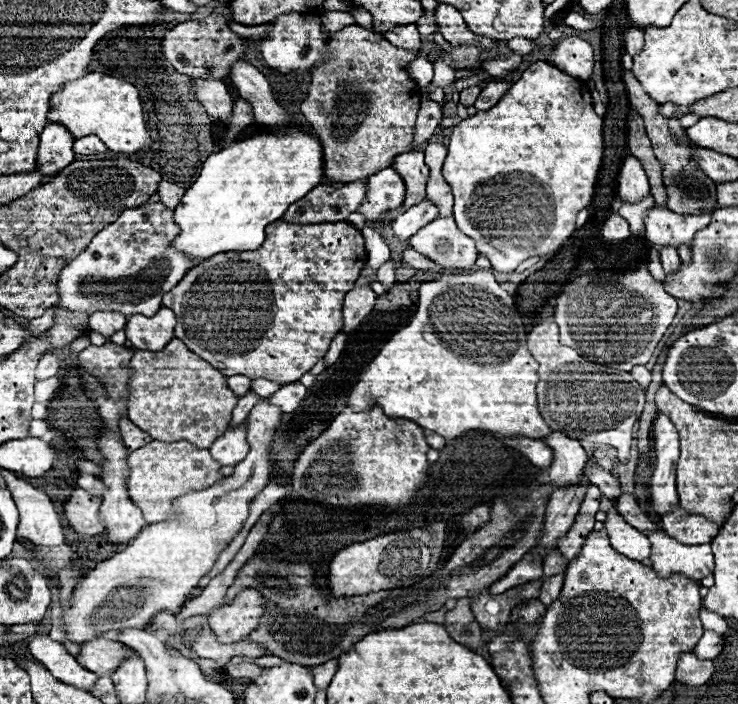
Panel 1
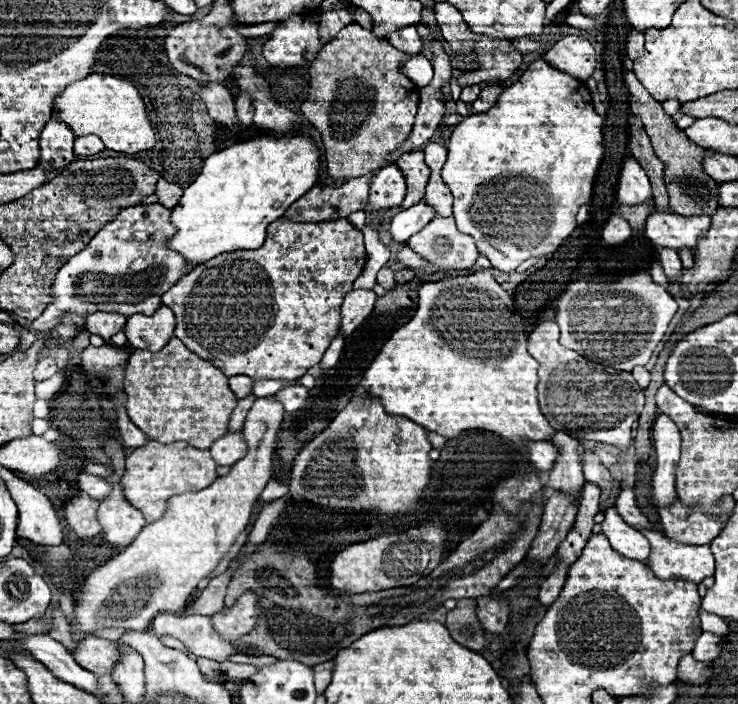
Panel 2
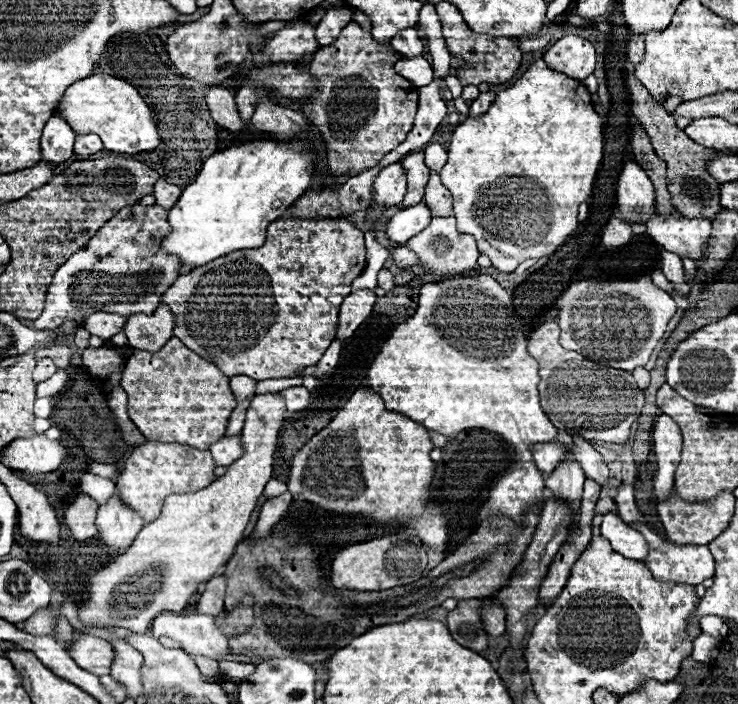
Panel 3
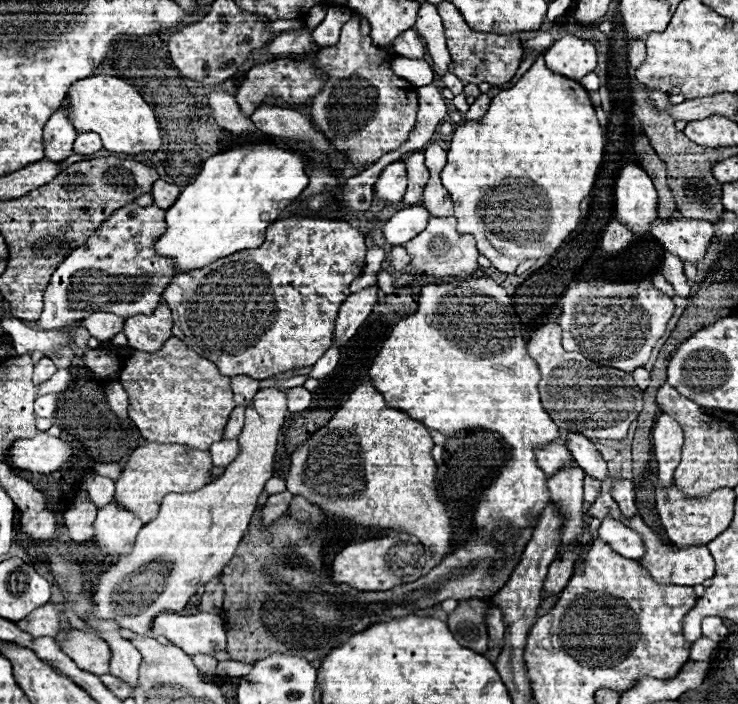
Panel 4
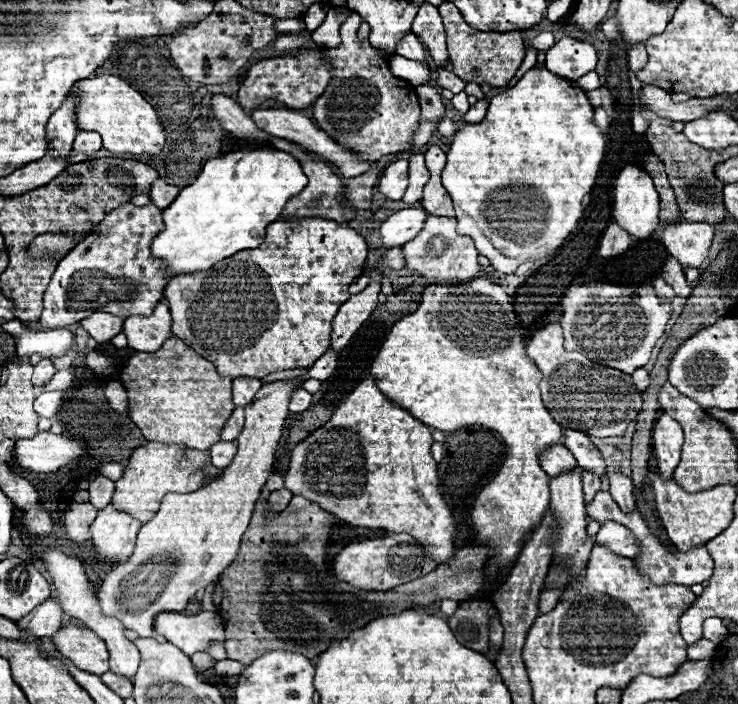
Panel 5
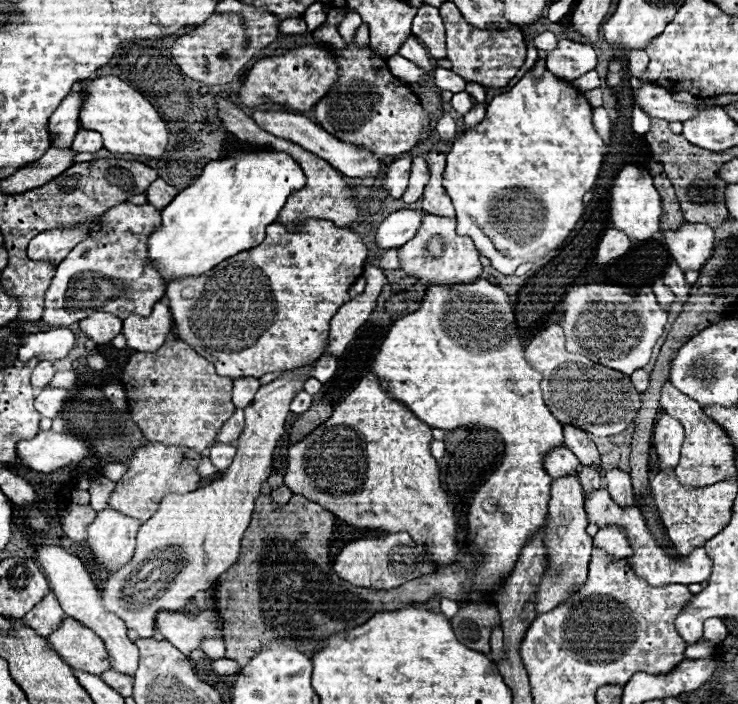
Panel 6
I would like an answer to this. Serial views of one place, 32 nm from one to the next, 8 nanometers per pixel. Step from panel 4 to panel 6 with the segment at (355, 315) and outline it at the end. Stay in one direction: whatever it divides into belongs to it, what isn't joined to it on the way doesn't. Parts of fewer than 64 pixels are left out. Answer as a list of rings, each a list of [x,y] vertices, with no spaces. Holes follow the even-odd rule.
[[[366,264],[364,276],[368,278],[368,284],[360,296],[354,296],[350,302],[340,306],[336,316],[330,322],[330,338],[324,354],[332,354],[334,358],[342,356],[350,340],[354,338],[356,330],[368,320],[372,310],[376,308],[376,300],[380,296],[382,286],[386,284],[386,276],[380,268]]]

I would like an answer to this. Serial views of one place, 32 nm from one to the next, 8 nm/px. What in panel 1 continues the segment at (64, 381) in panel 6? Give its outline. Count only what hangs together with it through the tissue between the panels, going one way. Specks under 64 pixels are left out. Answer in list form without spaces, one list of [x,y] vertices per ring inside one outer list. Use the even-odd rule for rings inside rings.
[[[54,376],[54,378],[48,378],[48,380],[36,380],[34,388],[36,388],[36,400],[38,402],[46,402],[52,398],[52,394],[58,390],[60,386],[60,378]]]

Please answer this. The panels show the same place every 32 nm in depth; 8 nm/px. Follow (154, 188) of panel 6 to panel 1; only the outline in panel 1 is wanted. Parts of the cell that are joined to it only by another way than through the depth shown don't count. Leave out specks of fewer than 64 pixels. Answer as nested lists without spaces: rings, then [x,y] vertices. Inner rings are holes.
[[[160,182],[158,186],[158,194],[160,194],[160,202],[168,208],[176,208],[180,204],[180,198],[184,196],[184,188],[178,184],[170,184],[170,182]]]

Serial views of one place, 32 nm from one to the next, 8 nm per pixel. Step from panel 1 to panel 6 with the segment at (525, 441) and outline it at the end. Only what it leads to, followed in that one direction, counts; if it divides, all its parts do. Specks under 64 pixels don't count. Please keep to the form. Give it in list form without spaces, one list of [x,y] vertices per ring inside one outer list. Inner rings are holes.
[[[558,446],[556,450],[552,450],[544,456],[544,470],[552,478],[560,478],[560,476],[566,476],[566,474],[576,474],[578,466],[580,466],[578,458],[564,446]]]

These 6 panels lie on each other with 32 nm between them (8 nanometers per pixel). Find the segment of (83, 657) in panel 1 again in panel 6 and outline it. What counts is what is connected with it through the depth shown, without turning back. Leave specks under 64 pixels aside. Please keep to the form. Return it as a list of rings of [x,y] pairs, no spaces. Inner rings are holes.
[[[66,618],[60,628],[48,636],[48,642],[62,656],[62,660],[76,670],[102,674],[110,668],[102,638],[74,618]]]

